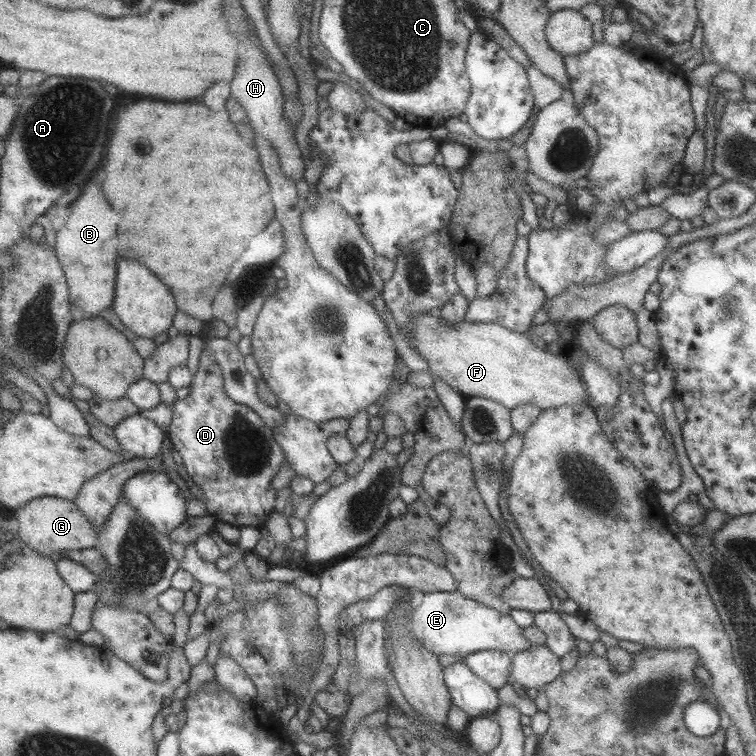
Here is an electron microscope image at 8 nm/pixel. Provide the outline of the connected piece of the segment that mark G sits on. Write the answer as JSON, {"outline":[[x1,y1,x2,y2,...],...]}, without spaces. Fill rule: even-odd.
{"outline":[[51,496,37,497,25,506,14,509,13,518,17,520,18,530,15,538,43,556,56,559,61,557,59,554,91,548,97,544,94,528,73,501]]}

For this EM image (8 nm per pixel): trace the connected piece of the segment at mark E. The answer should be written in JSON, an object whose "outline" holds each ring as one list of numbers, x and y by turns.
{"outline":[[459,591,428,592,417,596,411,612,409,634,421,646,425,646,431,654,441,656,459,656,461,659,467,654,479,650,500,650,510,655,531,647,531,642,523,638,523,628,517,626,509,616,497,612,488,606,465,598]]}

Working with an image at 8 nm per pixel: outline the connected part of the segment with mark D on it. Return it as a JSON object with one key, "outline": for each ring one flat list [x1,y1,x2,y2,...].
{"outline":[[203,338,203,347,198,357,198,369,194,376,192,376,192,384,190,384,188,395,184,398,176,399,172,404,173,414,171,417,171,424,168,426,166,434,172,447,181,457,182,464,189,478,191,478,195,486,201,490,201,494,203,494,203,498,206,500,204,505,208,514,215,520,222,521,236,528,245,526,259,528,267,521,268,514,273,511,273,506,275,506,277,490,271,487,271,478,273,478,274,473,277,473,277,470,279,470,281,462,284,461,283,451,281,451,281,447,277,445,277,441,273,438,271,429,259,418,259,416,257,416,257,414,255,414,255,412,253,412,253,410,251,410,251,408,243,406,243,404,239,404,239,402,233,402,231,398,227,398,227,394,223,391,222,370,219,368,219,364,215,362,215,358,209,354,206,342,207,338]]}

